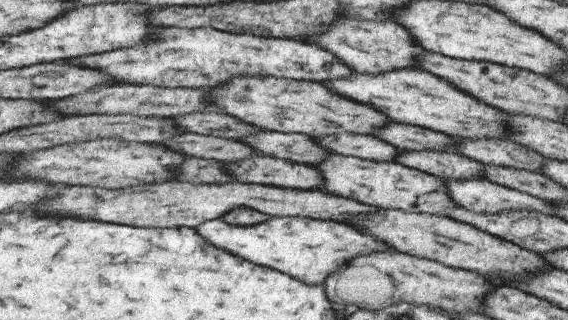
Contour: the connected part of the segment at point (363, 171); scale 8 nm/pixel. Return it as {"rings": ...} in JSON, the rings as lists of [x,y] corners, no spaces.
{"rings":[[[329,154],[323,162],[313,167],[324,175],[324,187],[319,190],[341,198],[355,200],[361,204],[375,206],[378,209],[396,208],[405,212],[447,216],[447,212],[457,207],[449,197],[445,181],[399,162],[379,162]]]}

